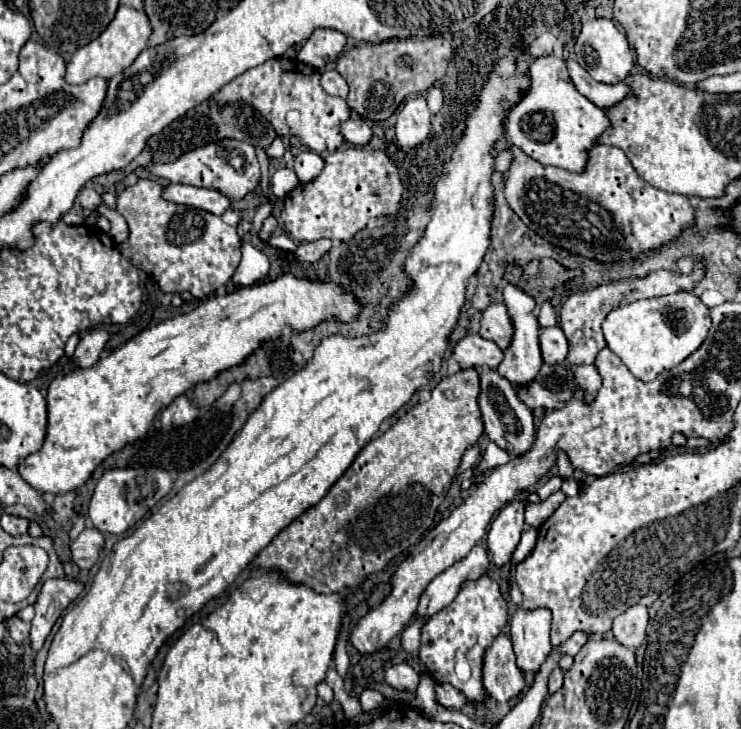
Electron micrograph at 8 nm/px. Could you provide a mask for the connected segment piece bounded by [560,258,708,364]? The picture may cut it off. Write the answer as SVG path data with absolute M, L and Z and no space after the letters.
M702 258L694 260L692 272L682 274L678 270L660 270L658 274L648 274L644 278L634 278L634 280L624 280L624 282L610 282L592 290L582 290L582 292L574 292L560 308L560 326L568 338L568 362L570 364L594 364L598 352L602 348L606 348L606 340L602 336L600 324L602 320L608 316L608 312L612 312L614 308L640 300L640 298L654 298L654 296L666 296L666 294L674 294L680 290L692 292L696 288L696 284L704 278L706 274L706 262Z

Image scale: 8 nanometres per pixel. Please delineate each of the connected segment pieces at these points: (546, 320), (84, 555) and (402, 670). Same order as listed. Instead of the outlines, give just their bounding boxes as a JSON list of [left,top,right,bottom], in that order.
[[538,302,556,326],[72,528,104,570],[386,664,418,692]]

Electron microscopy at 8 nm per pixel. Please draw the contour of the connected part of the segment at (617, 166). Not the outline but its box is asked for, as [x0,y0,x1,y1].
[504,144,694,264]

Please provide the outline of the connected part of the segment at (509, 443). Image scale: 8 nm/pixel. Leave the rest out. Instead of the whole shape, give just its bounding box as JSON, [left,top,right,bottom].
[480,368,534,456]

